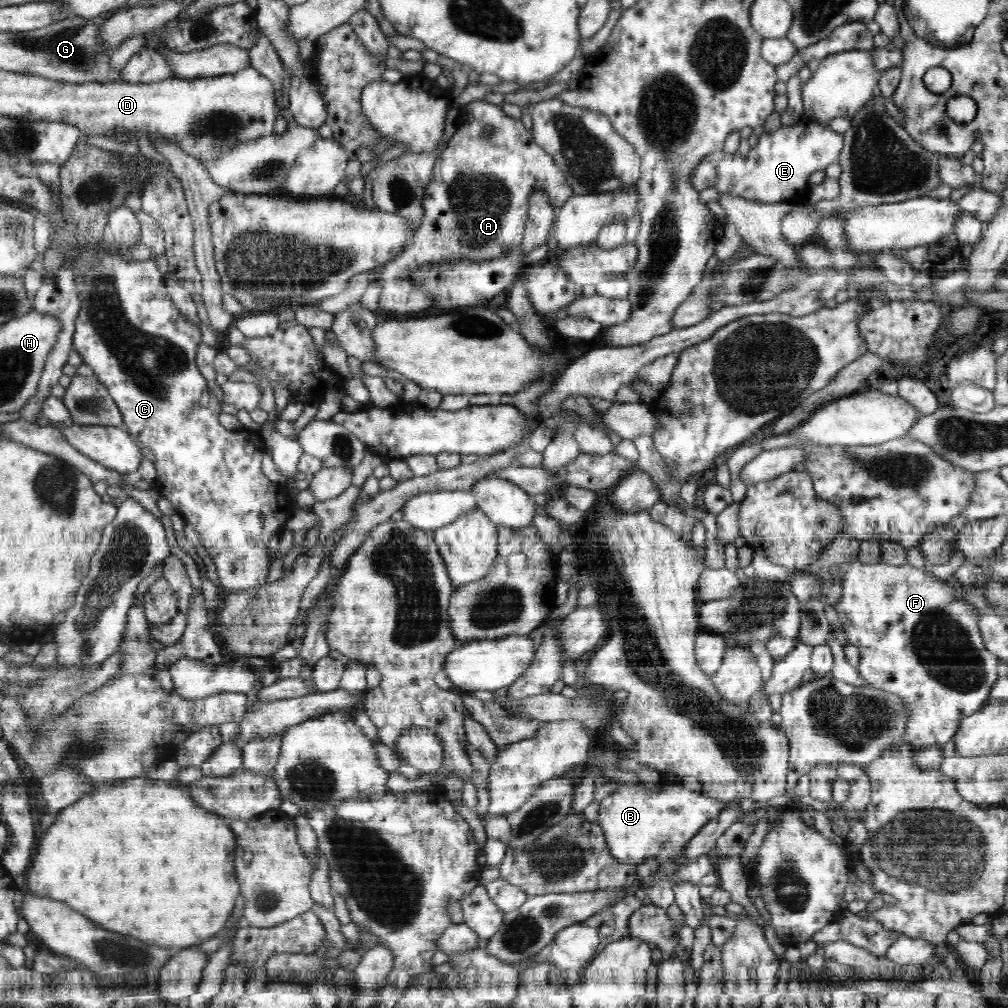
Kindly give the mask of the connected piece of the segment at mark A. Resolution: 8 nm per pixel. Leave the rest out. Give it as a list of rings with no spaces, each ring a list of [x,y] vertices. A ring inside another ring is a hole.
[[[474,101],[464,105],[457,118],[454,136],[435,162],[431,181],[424,191],[426,214],[410,245],[381,269],[352,277],[340,294],[324,298],[317,308],[338,314],[348,306],[358,304],[367,285],[375,280],[381,286],[378,317],[406,318],[424,314],[433,298],[423,288],[415,288],[409,281],[409,274],[422,265],[448,258],[481,261],[511,253],[522,244],[528,216],[527,201],[536,191],[546,191],[556,210],[573,195],[556,161],[536,144],[533,131],[526,130],[522,120],[507,116],[502,107],[490,102]]]

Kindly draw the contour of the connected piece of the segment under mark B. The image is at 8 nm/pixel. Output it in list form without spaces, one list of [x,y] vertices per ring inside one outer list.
[[[661,781],[660,783],[665,783],[665,785],[656,785],[656,788],[619,786],[616,791],[601,800],[597,819],[604,832],[606,845],[616,859],[637,866],[653,856],[657,858],[659,870],[661,870],[662,865],[667,865],[670,861],[677,861],[687,842],[694,838],[705,825],[708,825],[708,822],[718,818],[718,814],[726,806],[725,802],[710,798],[704,791],[686,789],[681,782]]]

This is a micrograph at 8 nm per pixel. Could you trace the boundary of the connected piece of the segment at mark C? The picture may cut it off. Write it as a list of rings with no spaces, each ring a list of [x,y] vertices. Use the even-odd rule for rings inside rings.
[[[94,240],[78,244],[61,257],[61,265],[76,265],[74,286],[80,293],[73,348],[109,390],[121,411],[123,427],[132,435],[132,440],[152,450],[156,458],[156,480],[162,485],[160,493],[174,505],[185,522],[196,529],[216,565],[222,591],[258,588],[266,584],[269,574],[270,538],[279,533],[291,517],[292,503],[286,493],[279,493],[278,484],[264,475],[260,467],[263,451],[252,443],[248,431],[228,430],[220,425],[220,403],[208,389],[207,380],[195,361],[201,343],[199,326],[186,319],[172,303],[155,258],[133,260],[128,252],[119,250],[115,242],[107,252],[103,248],[107,242]]]

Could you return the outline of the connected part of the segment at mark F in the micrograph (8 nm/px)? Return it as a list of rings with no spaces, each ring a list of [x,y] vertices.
[[[882,560],[878,563],[866,564],[853,561],[840,565],[838,573],[840,573],[840,579],[842,579],[842,598],[840,598],[838,604],[834,604],[833,608],[836,609],[836,615],[838,615],[838,621],[842,625],[842,631],[844,631],[847,643],[859,648],[860,660],[858,661],[857,669],[860,676],[866,680],[869,686],[888,691],[902,698],[904,705],[908,707],[908,724],[906,724],[903,736],[903,740],[908,746],[912,749],[916,748],[916,750],[929,746],[944,747],[947,742],[950,742],[952,738],[954,739],[956,730],[958,730],[958,726],[960,726],[960,722],[964,718],[992,702],[991,691],[993,685],[999,680],[996,666],[998,666],[1000,660],[985,647],[979,628],[980,611],[964,599],[955,599],[947,582],[941,582],[939,578],[932,576],[929,572],[916,569],[910,564],[897,567],[888,565]]]

